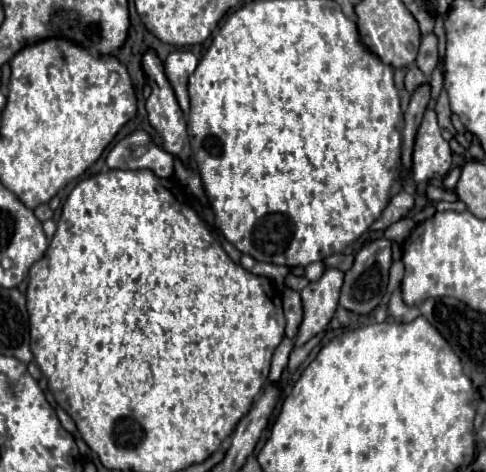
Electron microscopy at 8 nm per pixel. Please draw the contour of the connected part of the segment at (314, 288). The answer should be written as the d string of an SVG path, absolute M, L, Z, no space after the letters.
M326 269L320 281L308 283L302 289L302 305L304 305L304 319L296 335L296 345L304 345L314 335L326 329L334 311L338 307L338 295L344 281L344 273L338 269Z

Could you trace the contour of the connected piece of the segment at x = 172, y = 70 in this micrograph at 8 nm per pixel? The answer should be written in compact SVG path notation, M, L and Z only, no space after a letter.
M178 49L178 51L170 53L164 61L168 81L172 83L172 89L176 93L176 99L178 99L184 115L188 115L188 91L186 91L188 75L194 73L196 65L198 65L198 57L188 49Z

